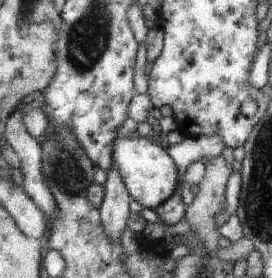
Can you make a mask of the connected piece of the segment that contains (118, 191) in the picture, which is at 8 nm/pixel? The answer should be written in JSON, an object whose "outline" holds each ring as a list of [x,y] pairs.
{"outline":[[[110,165],[106,174],[106,182],[103,184],[105,193],[98,210],[100,210],[106,234],[110,234],[112,238],[118,238],[120,232],[127,226],[126,221],[130,212],[128,204],[132,198],[116,165]]]}

